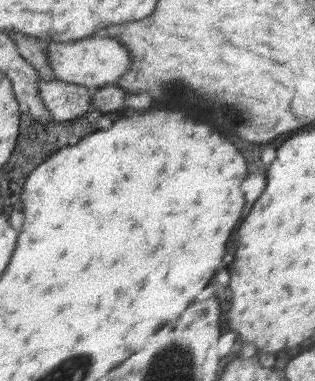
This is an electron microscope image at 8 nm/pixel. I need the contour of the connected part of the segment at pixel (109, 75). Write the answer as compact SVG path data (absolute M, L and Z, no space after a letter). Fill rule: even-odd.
M93 34L78 41L46 43L48 65L52 68L54 78L66 83L83 85L94 90L102 86L115 85L118 78L131 66L130 51L127 47L117 39L105 37L103 34Z

